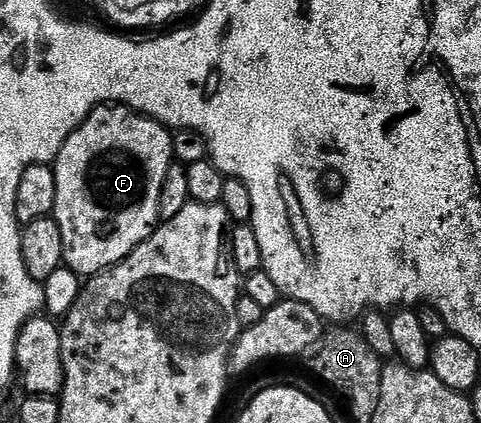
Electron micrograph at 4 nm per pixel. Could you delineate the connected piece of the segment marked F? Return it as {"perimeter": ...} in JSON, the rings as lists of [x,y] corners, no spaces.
{"perimeter":[[[106,104],[91,111],[89,119],[68,138],[59,152],[57,161],[52,163],[55,176],[55,208],[51,217],[59,224],[59,232],[63,232],[64,265],[74,270],[78,276],[102,274],[103,271],[118,266],[136,246],[146,242],[159,225],[159,196],[163,192],[163,180],[167,180],[167,172],[174,162],[173,134],[166,127],[160,126],[153,118],[146,118],[144,114],[138,114],[137,111],[120,104]]]}

